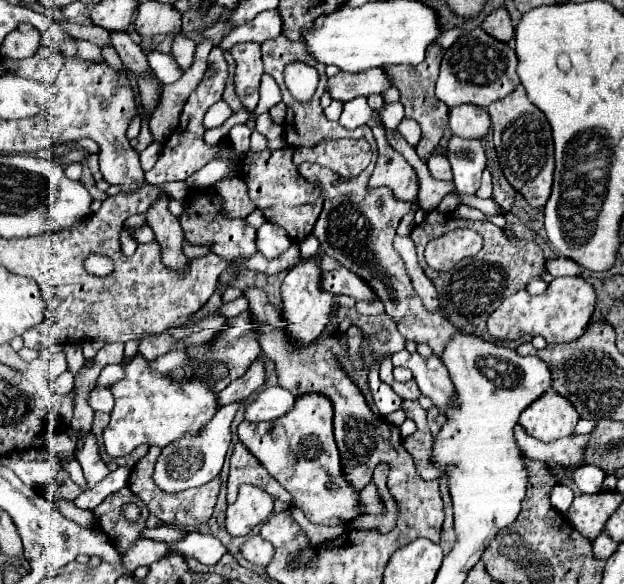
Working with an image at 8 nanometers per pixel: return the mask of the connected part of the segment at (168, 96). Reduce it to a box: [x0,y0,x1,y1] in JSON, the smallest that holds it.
[150,38,212,144]

